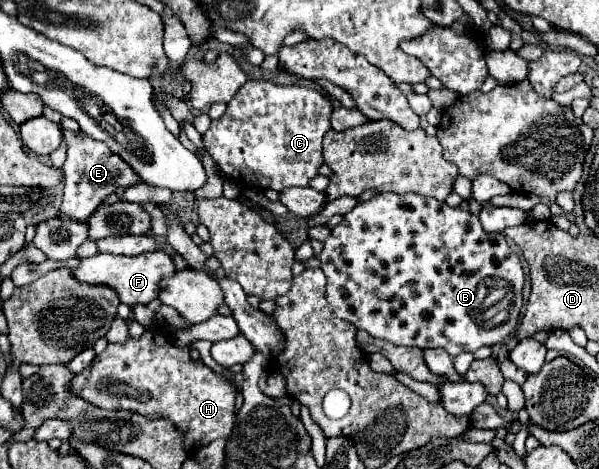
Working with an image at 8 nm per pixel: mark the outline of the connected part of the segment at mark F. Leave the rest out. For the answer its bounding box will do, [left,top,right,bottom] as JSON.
[72,251,176,305]

